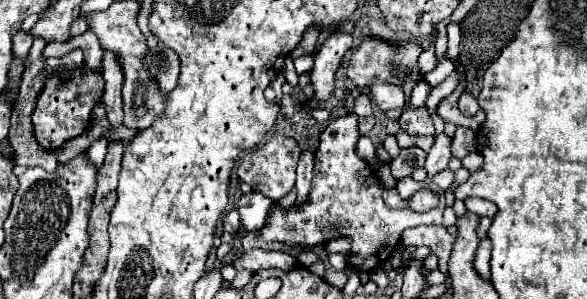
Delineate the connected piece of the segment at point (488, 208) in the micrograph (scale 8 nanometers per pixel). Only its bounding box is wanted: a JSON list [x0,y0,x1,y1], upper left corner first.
[465,198,497,218]

